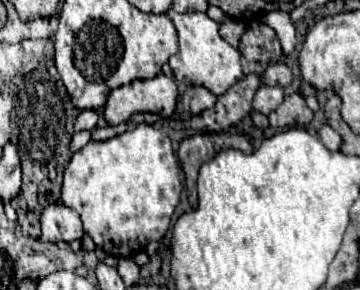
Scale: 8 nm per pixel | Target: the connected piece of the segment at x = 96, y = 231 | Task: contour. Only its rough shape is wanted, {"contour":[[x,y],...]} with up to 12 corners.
{"contour":[[153,125],[90,141],[60,201],[108,255],[160,241],[182,193]]}

